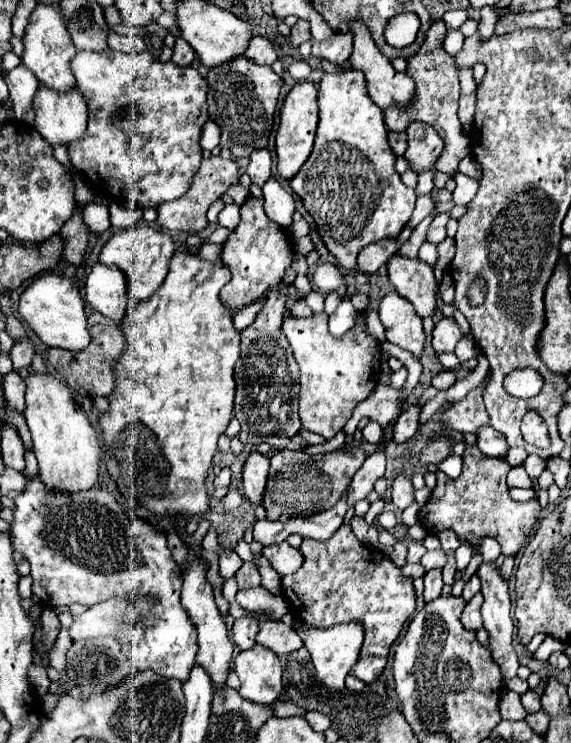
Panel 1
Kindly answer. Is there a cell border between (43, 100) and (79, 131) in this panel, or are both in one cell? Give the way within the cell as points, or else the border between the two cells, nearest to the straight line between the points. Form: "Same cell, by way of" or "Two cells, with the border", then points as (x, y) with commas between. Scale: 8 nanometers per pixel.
Same cell, by way of (56, 117), (69, 120)

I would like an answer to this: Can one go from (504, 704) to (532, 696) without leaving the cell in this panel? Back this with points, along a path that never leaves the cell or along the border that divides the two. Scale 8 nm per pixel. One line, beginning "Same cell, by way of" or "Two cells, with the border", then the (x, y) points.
Two cells, with the border (521, 696), (521, 703), (523, 704), (523, 707), (525, 708), (525, 711), (527, 711), (528, 714)

